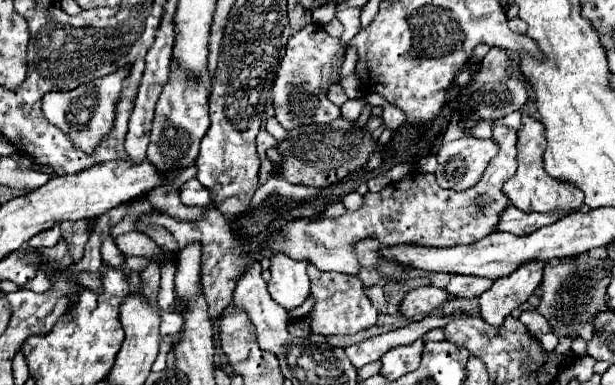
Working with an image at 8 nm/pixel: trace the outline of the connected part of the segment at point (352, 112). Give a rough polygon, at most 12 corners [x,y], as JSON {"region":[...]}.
{"region":[[348,99],[340,107],[346,121],[356,121],[366,99]]}

